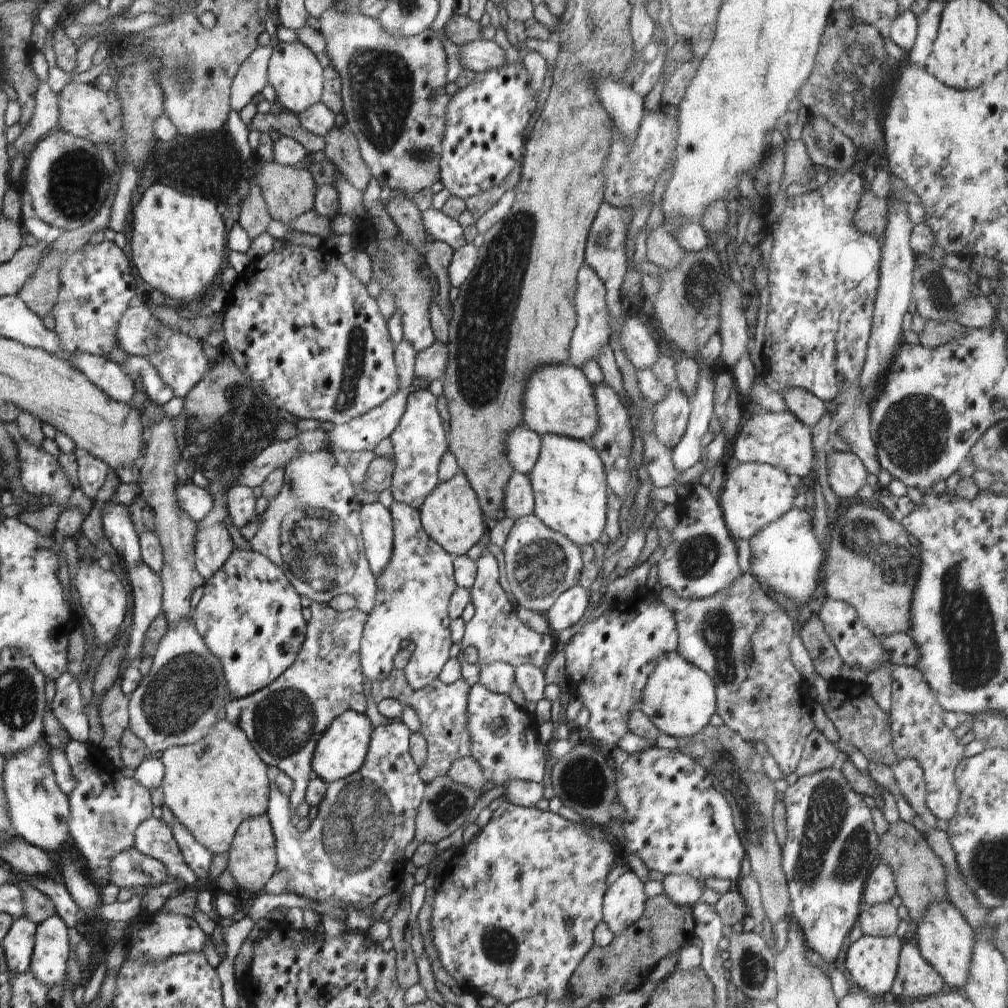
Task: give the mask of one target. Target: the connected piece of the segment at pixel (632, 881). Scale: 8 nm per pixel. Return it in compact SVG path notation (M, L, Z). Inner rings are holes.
M632 871L610 884L603 898L603 921L614 934L628 930L645 911L644 883Z

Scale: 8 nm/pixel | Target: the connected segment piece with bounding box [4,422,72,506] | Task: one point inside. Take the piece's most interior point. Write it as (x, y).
(40, 474)

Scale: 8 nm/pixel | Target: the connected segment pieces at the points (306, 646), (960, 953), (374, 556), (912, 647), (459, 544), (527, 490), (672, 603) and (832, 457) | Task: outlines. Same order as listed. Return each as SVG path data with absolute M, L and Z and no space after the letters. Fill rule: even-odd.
M313 602L310 608L311 618L307 622L305 639L292 666L289 666L268 686L239 699L230 698L226 700L224 706L225 720L243 730L254 752L269 768L276 767L279 772L287 774L293 782L293 789L288 798L290 820L294 826L298 821L297 810L305 801L307 784L314 775L311 760L322 733L344 711L353 710L360 714L364 713L367 708L363 686L366 678L361 671L359 661L360 641L367 614L358 608L337 611L327 603Z
M932 901L917 924L916 940L924 960L953 990L962 988L969 975L975 932L962 913L950 901Z
M379 501L361 505L361 535L370 570L379 577L386 568L393 547L393 522L390 511Z
M894 633L880 635L878 642L889 654L889 662L893 665L914 667L917 665L919 656L918 647L908 633Z
M460 470L445 483L439 484L419 508L421 525L426 534L437 542L452 558L466 555L484 534L490 523L486 520L478 497L467 476Z
M514 471L504 487L502 506L508 518L532 515L534 495L527 474Z
M742 573L708 598L684 601L673 590L664 588L659 598L673 612L678 631L677 653L714 681L715 712L722 724L750 743L763 741L782 774L792 774L798 766L806 737L815 729L812 721L813 701L807 698L807 684L790 660L789 644L796 633L796 622L762 590L759 580L749 573Z
M852 452L827 454L827 482L839 498L854 498L866 485L867 474L863 462Z

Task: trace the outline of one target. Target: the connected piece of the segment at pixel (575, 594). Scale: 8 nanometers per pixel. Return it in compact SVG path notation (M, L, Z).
M578 584L560 594L545 614L550 633L557 636L562 630L576 624L588 608L589 597L588 591Z

